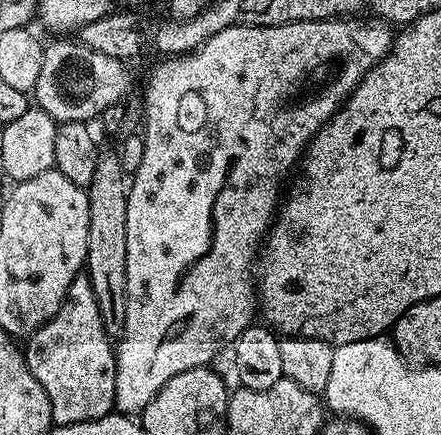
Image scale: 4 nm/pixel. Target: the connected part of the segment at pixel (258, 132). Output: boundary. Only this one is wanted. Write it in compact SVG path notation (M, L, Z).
M335 18L333 20L305 20L304 22L292 22L291 24L281 24L280 26L232 26L220 30L220 34L212 34L212 38L208 38L208 42L201 44L194 52L187 52L185 56L172 56L163 59L163 64L158 64L150 72L150 77L146 80L146 93L140 96L144 109L144 158L140 162L140 166L132 174L130 181L130 193L128 194L128 286L126 287L126 305L124 306L124 334L121 340L117 341L114 361L116 362L116 398L114 399L114 407L121 415L131 418L141 417L142 412L148 406L148 402L152 402L152 398L156 398L156 394L160 394L160 390L165 386L171 378L176 378L176 374L184 374L184 370L192 370L193 368L205 368L211 363L210 359L221 350L222 344L229 345L242 331L249 328L256 320L256 280L252 275L252 269L256 264L256 257L259 255L259 245L263 243L264 237L269 233L271 223L280 207L280 195L278 196L278 187L282 184L282 179L290 172L290 167L299 163L300 157L305 153L311 138L322 129L322 127L335 116L338 109L345 104L346 99L351 96L356 90L356 86L362 81L371 70L380 63L380 61L390 52L390 47L394 44L395 33L392 31L391 25L385 22L373 22L374 24L365 24L362 20L354 20L358 18Z

